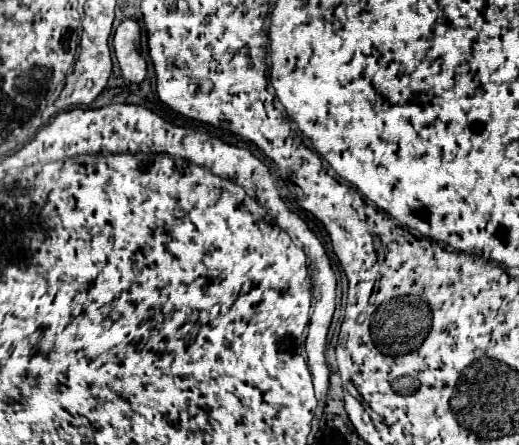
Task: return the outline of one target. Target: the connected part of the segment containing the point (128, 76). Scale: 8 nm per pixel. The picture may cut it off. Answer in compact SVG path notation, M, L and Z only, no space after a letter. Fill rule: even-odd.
M126 19L114 33L114 51L122 69L122 77L130 83L142 83L146 77L146 61L142 55L142 31L138 21Z

